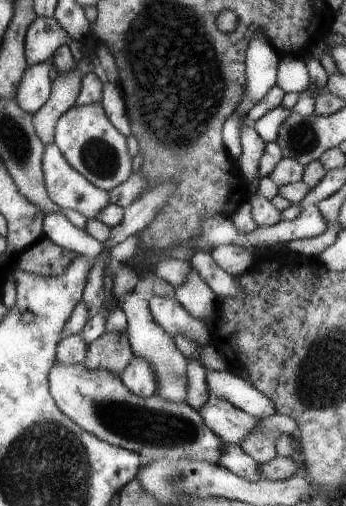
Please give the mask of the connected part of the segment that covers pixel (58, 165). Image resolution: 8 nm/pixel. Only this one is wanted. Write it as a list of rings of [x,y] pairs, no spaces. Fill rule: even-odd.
[[[54,142],[44,145],[40,164],[49,200],[53,204],[57,204],[63,211],[67,209],[77,210],[79,214],[85,216],[86,220],[89,220],[89,218],[96,219],[99,216],[99,210],[101,208],[107,208],[107,204],[110,203],[107,190],[101,190],[101,188],[93,186],[77,170],[73,170],[67,163],[67,160],[65,160],[63,152],[55,146]]]

